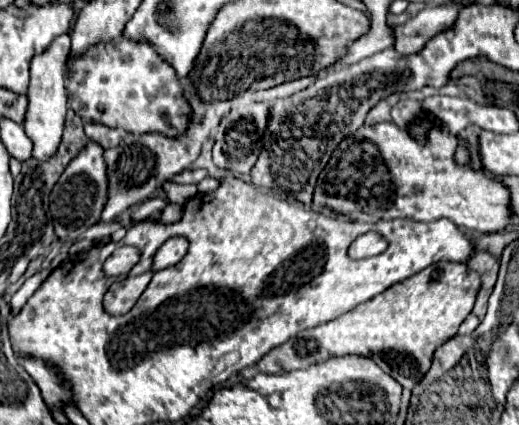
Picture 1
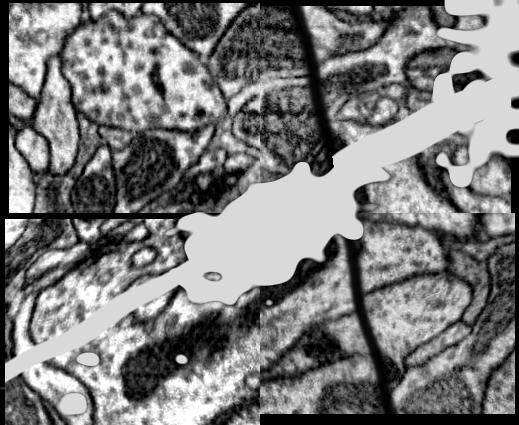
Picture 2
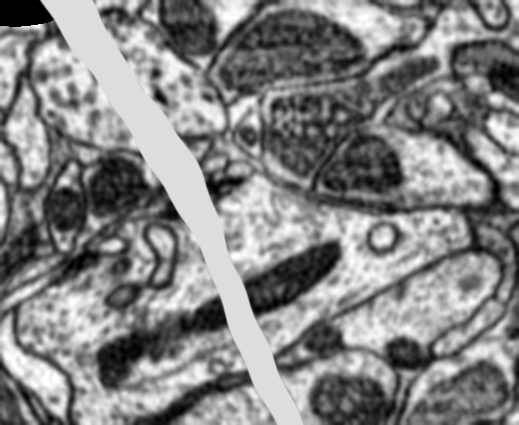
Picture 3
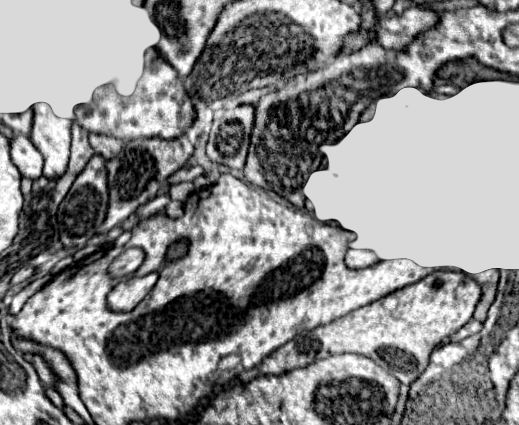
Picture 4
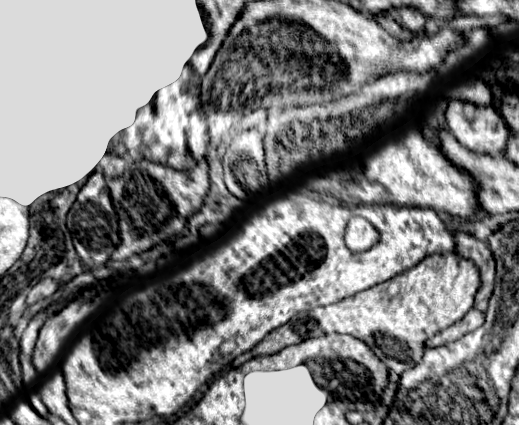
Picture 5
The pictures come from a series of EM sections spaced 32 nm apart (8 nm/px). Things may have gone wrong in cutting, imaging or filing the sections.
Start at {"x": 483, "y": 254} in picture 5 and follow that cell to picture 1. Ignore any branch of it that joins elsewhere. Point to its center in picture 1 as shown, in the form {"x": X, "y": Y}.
{"x": 484, "y": 263}

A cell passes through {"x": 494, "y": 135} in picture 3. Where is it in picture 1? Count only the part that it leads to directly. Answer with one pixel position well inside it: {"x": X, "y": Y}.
{"x": 507, "y": 154}

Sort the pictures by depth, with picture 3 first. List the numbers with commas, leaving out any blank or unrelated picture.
3, 2, 5, 4, 1

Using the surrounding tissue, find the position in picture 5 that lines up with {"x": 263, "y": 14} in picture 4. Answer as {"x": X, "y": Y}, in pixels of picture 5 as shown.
{"x": 282, "y": 18}

